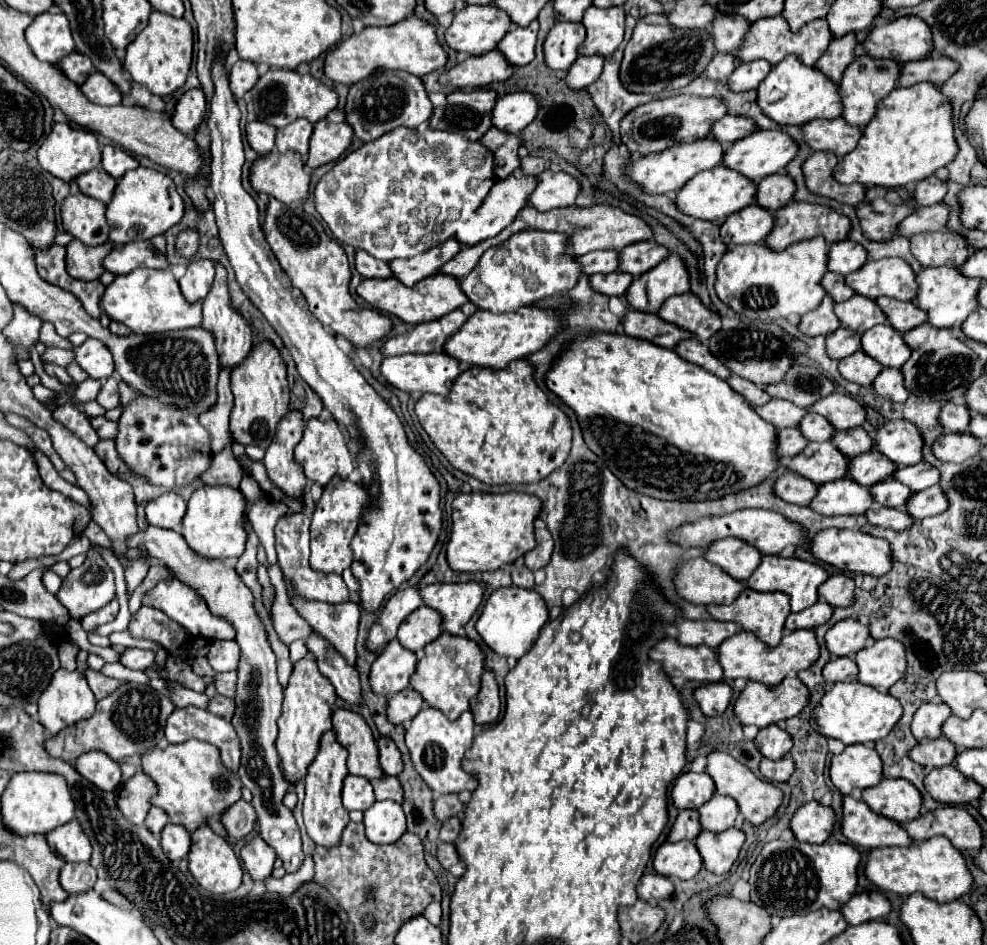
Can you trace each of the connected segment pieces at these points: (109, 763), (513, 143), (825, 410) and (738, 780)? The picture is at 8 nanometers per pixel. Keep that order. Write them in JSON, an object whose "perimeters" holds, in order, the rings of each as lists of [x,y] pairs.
{"perimeters":[[[[85,752],[75,762],[75,768],[81,776],[93,782],[97,788],[105,792],[113,792],[121,782],[121,768],[115,760],[111,760],[103,752]]],[[[491,128],[479,142],[483,142],[489,150],[495,154],[495,174],[499,178],[509,176],[513,170],[519,168],[519,148],[523,146],[523,140],[519,134],[511,132],[499,132],[497,128]]],[[[833,392],[833,394],[821,398],[809,410],[825,416],[833,424],[835,430],[857,428],[857,426],[861,426],[867,420],[865,406],[859,404],[853,396],[839,394],[839,392]]],[[[713,752],[713,754],[709,754],[707,774],[713,778],[717,794],[725,794],[725,796],[735,798],[735,802],[739,804],[739,812],[753,826],[761,826],[783,804],[783,792],[781,792],[781,788],[777,788],[775,784],[771,784],[767,780],[757,778],[745,764],[741,764],[739,760],[735,760],[733,756],[729,756],[725,752]]]]}

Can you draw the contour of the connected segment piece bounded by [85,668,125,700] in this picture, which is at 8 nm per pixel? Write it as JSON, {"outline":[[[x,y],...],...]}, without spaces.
{"outline":[[[91,668],[87,670],[85,678],[87,678],[89,688],[93,690],[93,694],[95,694],[97,700],[103,700],[103,698],[109,696],[111,692],[115,692],[121,684],[125,684],[125,680],[113,680],[113,678],[107,678],[107,676],[103,676],[103,674],[91,670]]]}

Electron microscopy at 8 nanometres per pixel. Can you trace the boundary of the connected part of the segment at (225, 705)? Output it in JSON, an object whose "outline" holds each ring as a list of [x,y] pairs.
{"outline":[[[217,694],[209,700],[209,712],[217,714],[217,716],[223,716],[225,720],[231,720],[231,716],[235,714],[235,700]]]}

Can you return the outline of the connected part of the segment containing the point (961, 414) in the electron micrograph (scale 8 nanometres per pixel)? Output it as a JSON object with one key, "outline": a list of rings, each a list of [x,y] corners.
{"outline":[[[947,402],[943,408],[941,408],[941,414],[939,414],[939,422],[943,424],[945,432],[967,432],[967,424],[971,422],[971,412],[967,408],[967,404],[951,404]]]}

